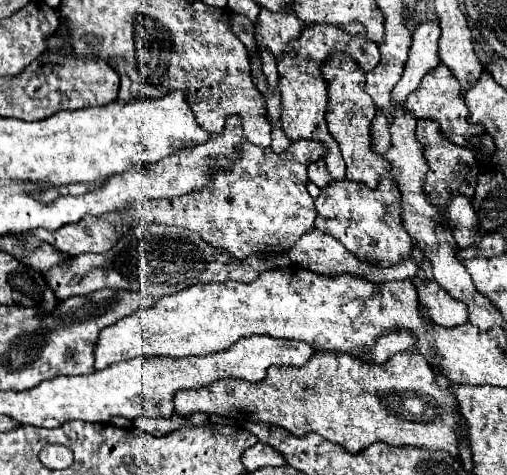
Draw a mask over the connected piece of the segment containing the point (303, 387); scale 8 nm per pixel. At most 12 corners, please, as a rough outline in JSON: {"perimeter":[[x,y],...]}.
{"perimeter":[[415,350],[319,352],[261,382],[175,394],[175,412],[459,456],[455,396]]}

